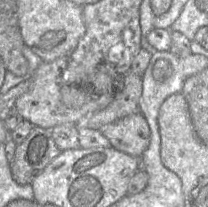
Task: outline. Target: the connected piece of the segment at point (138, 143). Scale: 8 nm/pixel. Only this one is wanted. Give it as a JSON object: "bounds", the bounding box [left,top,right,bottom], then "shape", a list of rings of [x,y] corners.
{"bounds":[99,113,150,159],"shape":[[[141,113],[107,124],[99,131],[110,141],[113,148],[139,159],[150,142],[150,128]]]}

